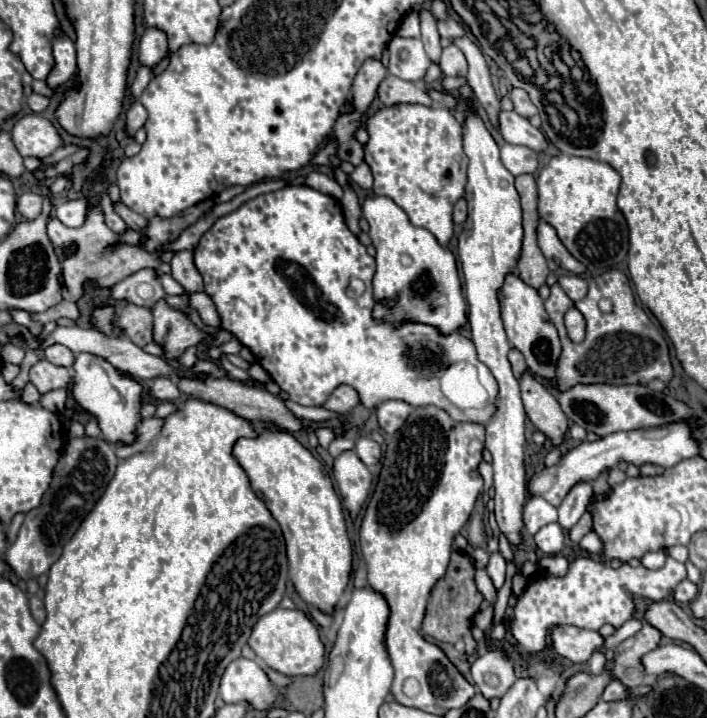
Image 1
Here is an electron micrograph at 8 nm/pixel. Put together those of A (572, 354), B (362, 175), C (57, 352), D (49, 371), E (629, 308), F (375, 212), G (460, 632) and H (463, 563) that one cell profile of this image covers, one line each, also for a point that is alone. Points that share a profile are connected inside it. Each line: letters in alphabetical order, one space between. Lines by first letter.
A E
B
C
D
F
G H

